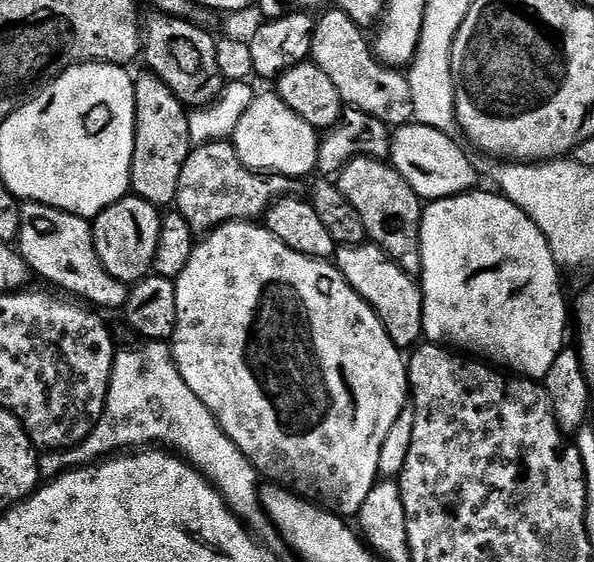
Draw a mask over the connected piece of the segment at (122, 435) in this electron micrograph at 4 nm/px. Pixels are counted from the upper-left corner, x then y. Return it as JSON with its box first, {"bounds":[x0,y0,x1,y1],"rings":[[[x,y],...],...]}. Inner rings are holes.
{"bounds":[39,341,249,512],"rings":[[[145,341],[140,345],[144,346],[117,349],[102,416],[77,446],[39,455],[41,479],[57,478],[65,470],[95,464],[117,452],[159,444],[191,462],[220,491],[228,507],[243,512],[248,506],[248,494],[240,487],[240,473],[249,469],[244,453],[226,436],[206,404],[190,392],[172,359],[171,349],[163,342]]]}

